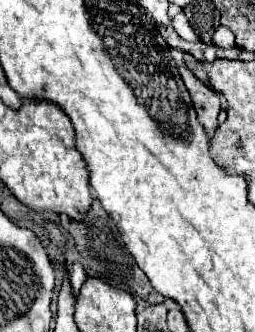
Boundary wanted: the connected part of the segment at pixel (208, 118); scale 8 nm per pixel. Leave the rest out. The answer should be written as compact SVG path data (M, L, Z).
M179 66L179 74L181 74L181 78L183 78L183 82L191 94L199 122L205 126L207 134L211 136L217 128L217 116L221 112L219 94L215 90L211 90L209 86L205 86L203 82L199 82L187 66Z

